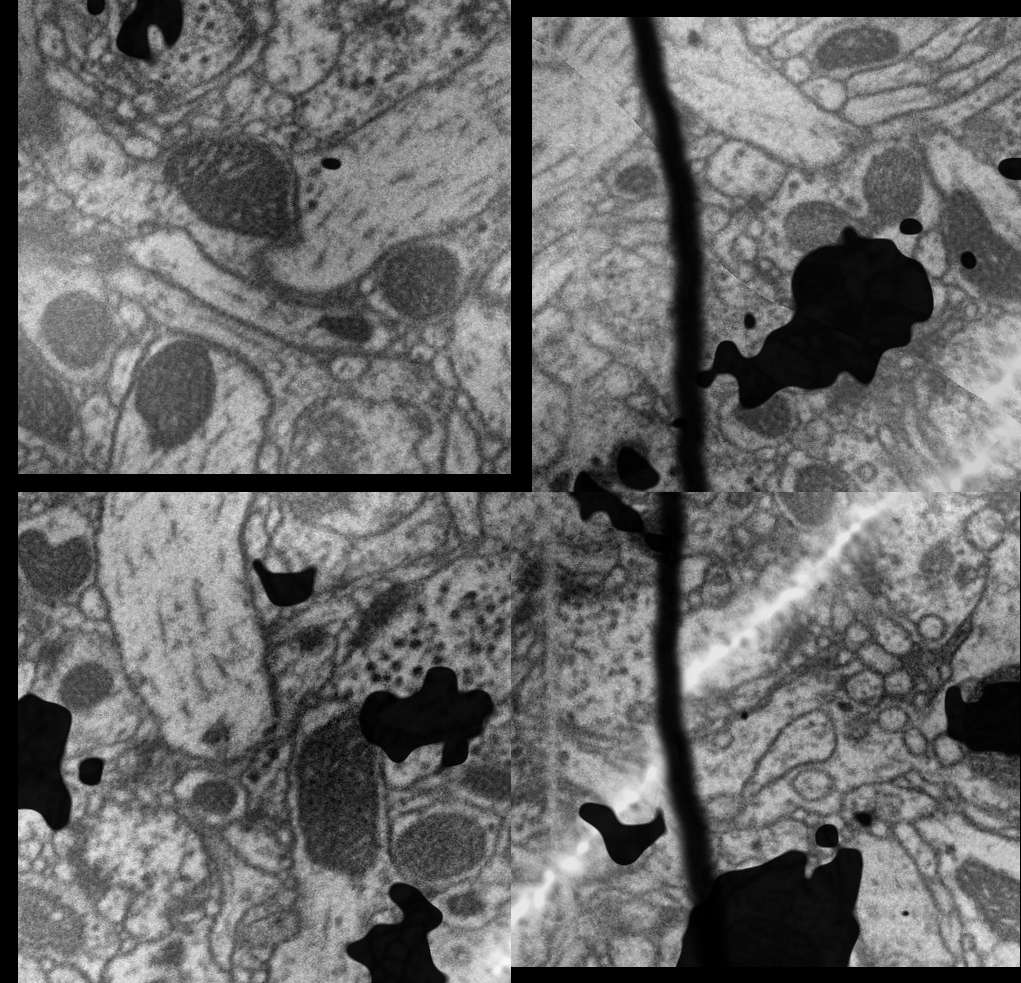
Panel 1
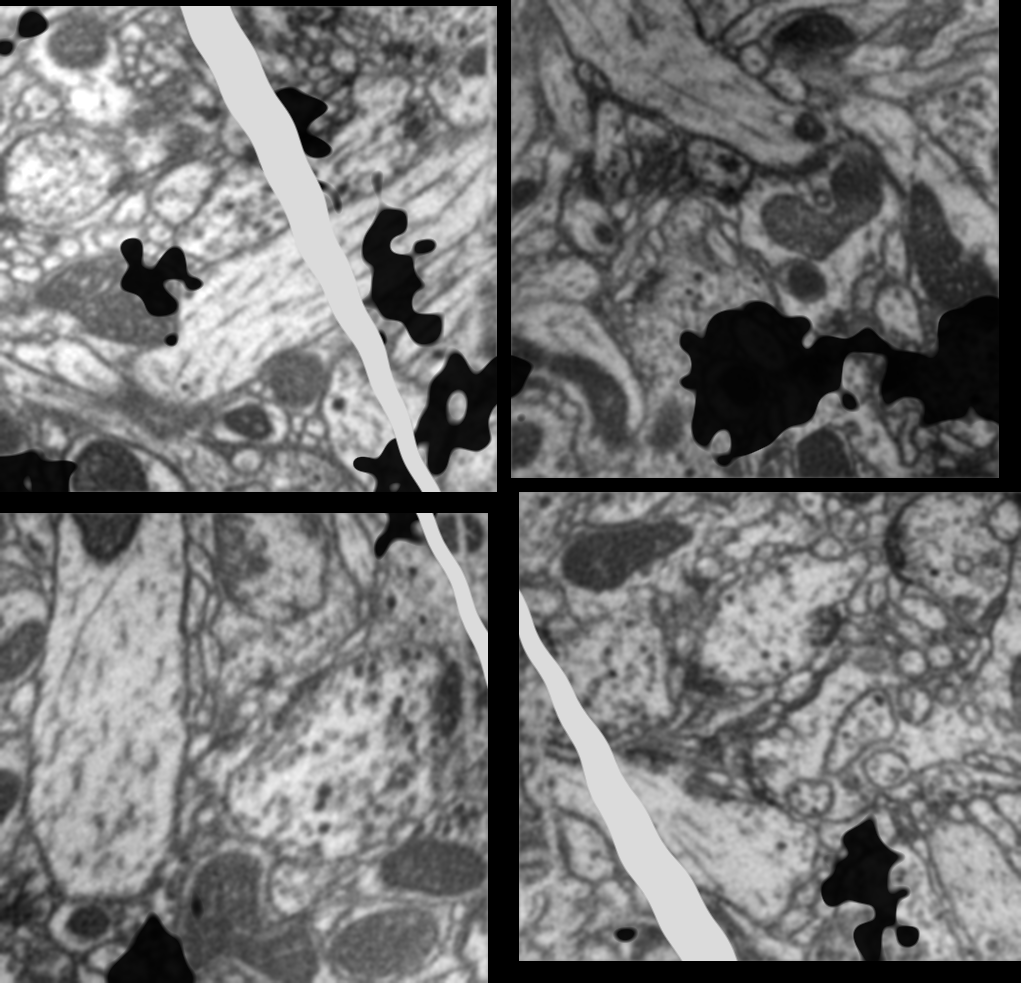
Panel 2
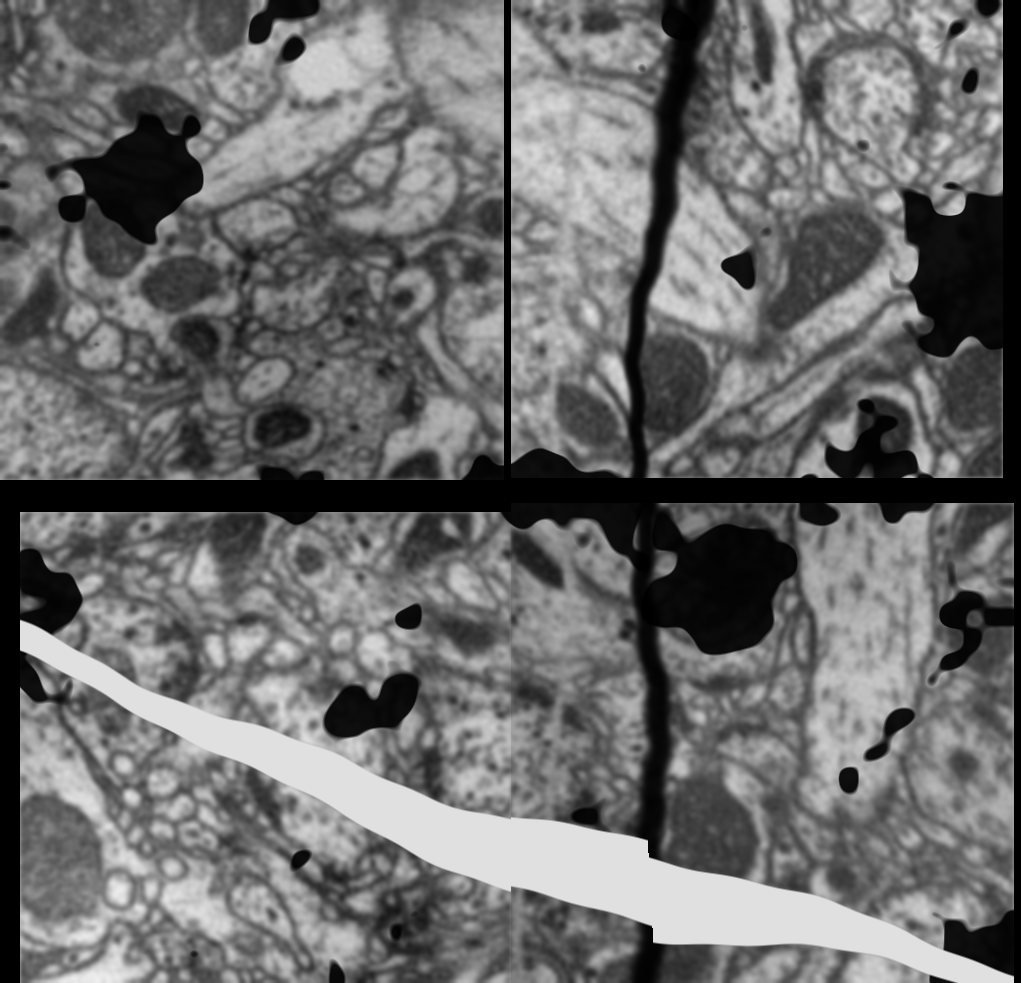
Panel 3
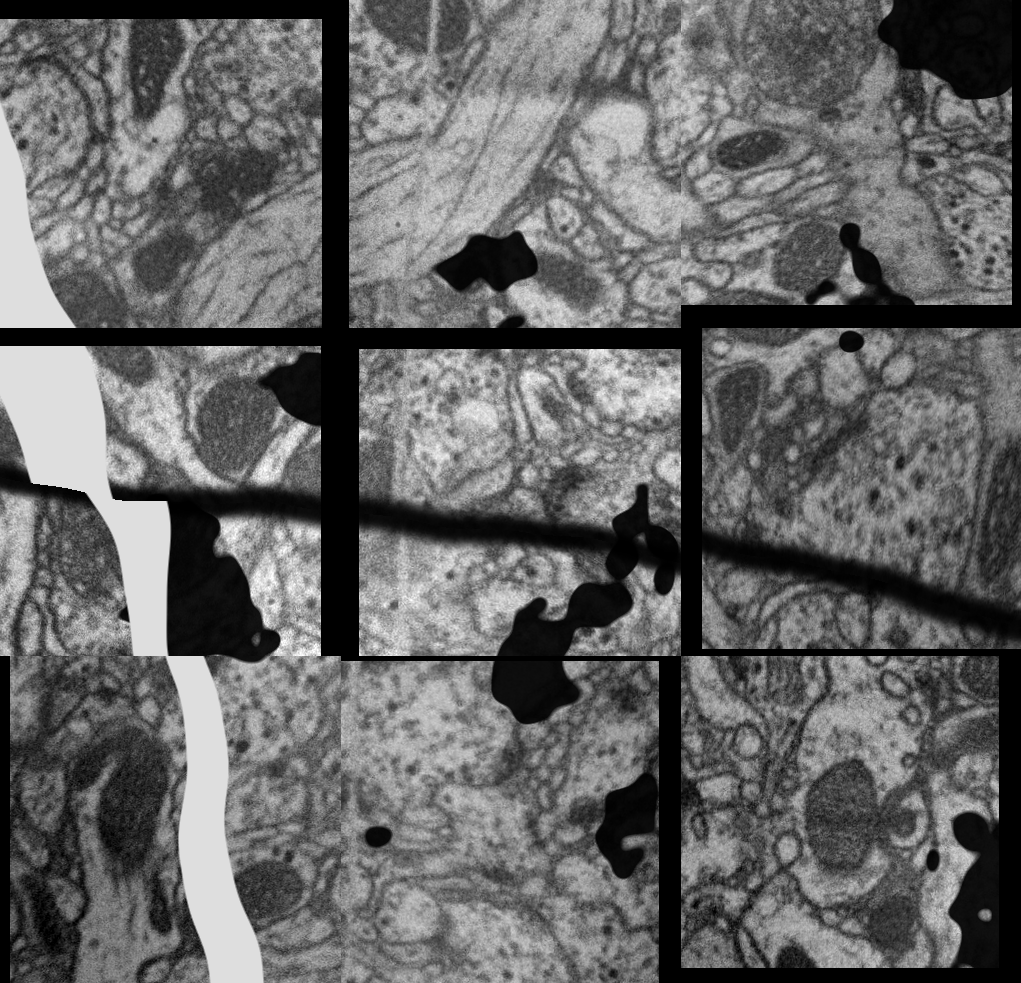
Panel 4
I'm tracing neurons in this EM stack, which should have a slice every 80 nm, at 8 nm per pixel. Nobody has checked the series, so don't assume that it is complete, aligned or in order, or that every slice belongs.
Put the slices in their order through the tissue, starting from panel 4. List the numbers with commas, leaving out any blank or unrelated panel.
4, 3, 1, 2

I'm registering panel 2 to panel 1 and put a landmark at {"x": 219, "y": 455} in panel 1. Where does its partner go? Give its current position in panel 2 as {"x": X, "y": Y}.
{"x": 156, "y": 555}

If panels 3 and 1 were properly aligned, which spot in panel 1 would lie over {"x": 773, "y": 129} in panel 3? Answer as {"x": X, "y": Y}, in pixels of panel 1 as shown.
{"x": 298, "y": 71}

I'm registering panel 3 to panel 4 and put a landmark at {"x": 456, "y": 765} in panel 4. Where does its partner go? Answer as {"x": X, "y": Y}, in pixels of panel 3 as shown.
{"x": 478, "y": 792}

